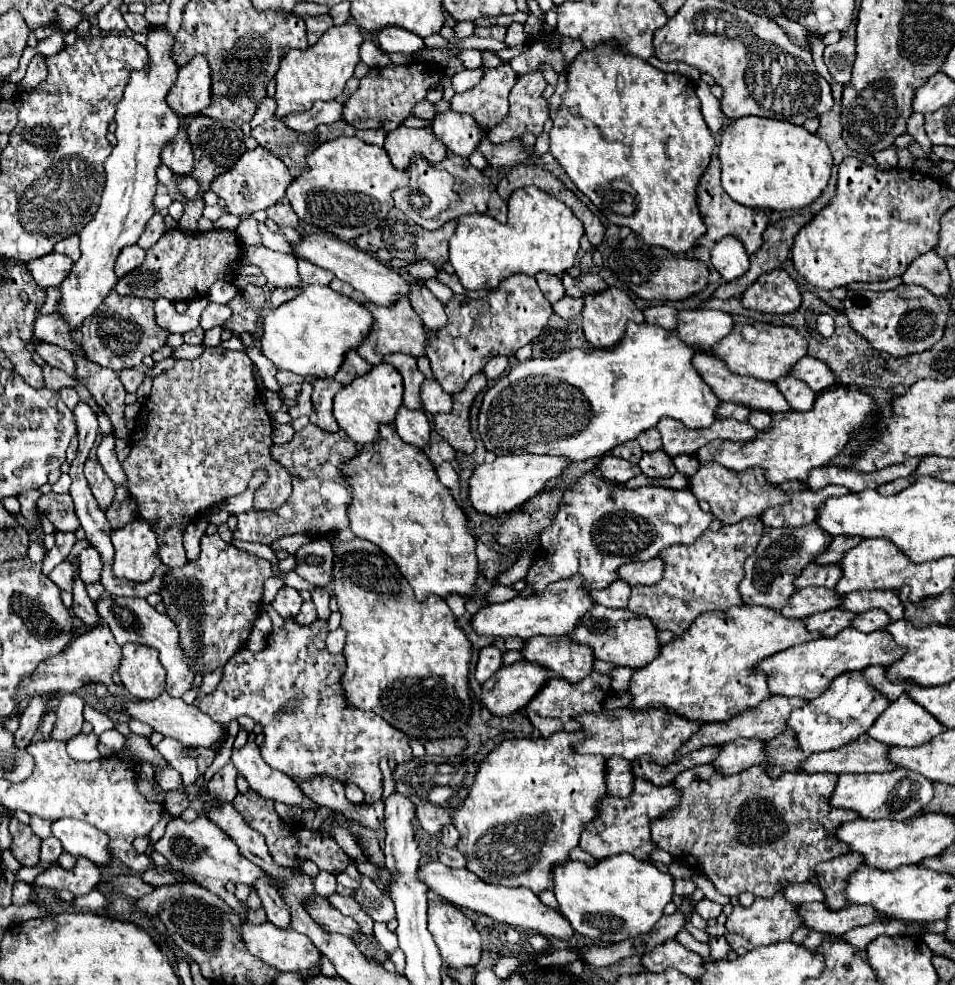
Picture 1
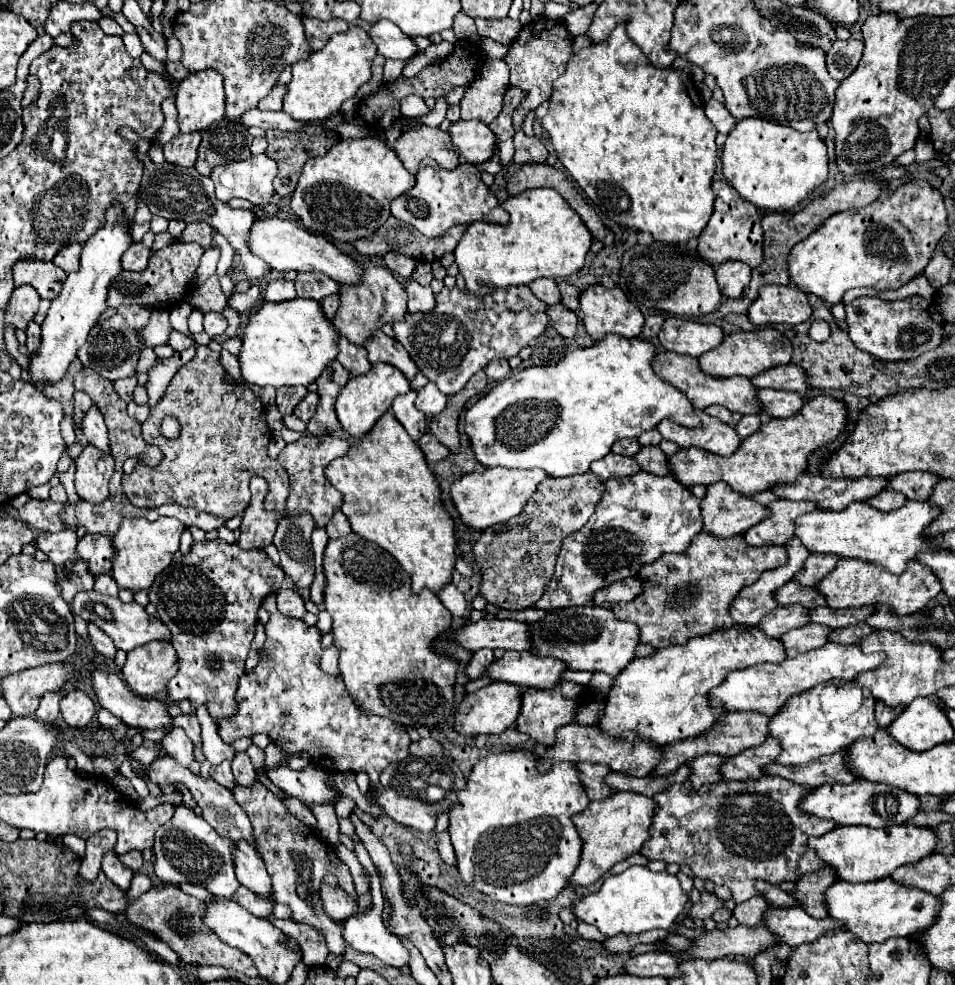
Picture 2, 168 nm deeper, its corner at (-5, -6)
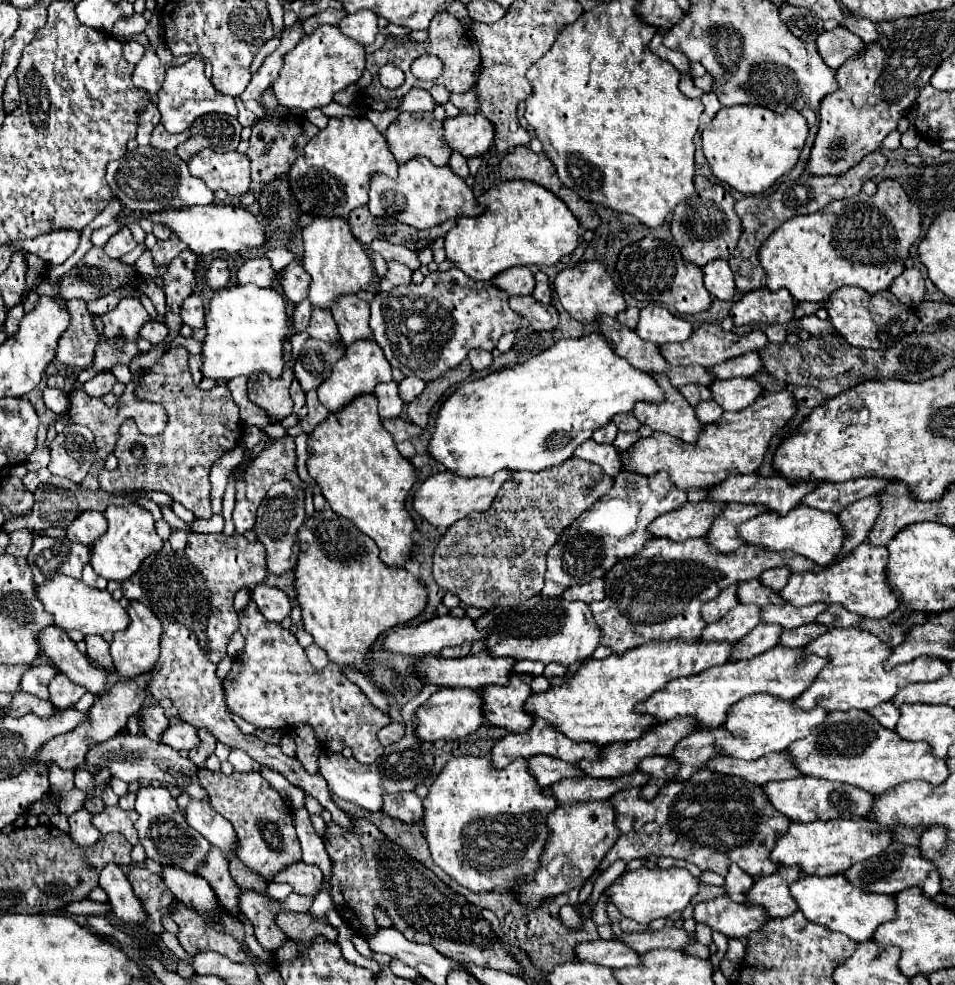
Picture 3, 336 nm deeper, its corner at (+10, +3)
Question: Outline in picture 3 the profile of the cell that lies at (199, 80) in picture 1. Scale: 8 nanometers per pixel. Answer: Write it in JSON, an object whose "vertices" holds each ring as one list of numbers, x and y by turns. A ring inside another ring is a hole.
{"vertices":[[189,59,187,63,179,67,169,67,165,75,165,83,161,87,159,95,159,113,161,113,161,123,169,133,181,133,191,127,191,123,205,115,205,113,225,113,237,117,237,107,233,97,223,97,217,93,217,89,211,85,211,81,203,73,203,61,201,59]]}

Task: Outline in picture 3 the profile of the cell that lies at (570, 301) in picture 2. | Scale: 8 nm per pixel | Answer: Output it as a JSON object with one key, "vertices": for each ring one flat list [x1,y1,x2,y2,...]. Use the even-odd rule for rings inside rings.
{"vertices":[[537,273,535,275,537,279,537,285,535,285,535,291,533,291,533,297,541,303,551,303,551,287,549,287,549,279,545,273]]}

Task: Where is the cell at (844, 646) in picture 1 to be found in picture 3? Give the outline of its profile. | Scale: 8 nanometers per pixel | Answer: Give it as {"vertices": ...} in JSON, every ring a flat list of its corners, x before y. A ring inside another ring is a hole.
{"vertices":[[777,645,757,657,743,659,743,661,729,661,725,665,711,667,699,675,675,679,669,683,669,687,651,695,639,707,639,711,647,711,659,721,693,715,703,729,713,729,713,727,721,727,723,721,727,719,729,707,747,695,771,693,781,699,799,697,809,685,813,685,819,671,827,665,829,665,829,657,817,657,817,655,805,653,803,647]]}

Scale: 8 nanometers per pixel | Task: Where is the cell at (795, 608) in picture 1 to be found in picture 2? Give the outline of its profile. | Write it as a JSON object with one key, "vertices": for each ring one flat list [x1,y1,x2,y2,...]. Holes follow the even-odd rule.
{"vertices":[[788,606,788,608,776,608,770,614,760,620,760,628,768,638,778,638,788,630,800,628,808,624,808,610,802,606]]}

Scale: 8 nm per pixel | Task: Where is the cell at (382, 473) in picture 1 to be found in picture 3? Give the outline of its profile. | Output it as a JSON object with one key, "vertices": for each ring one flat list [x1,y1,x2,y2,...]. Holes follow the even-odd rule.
{"vertices":[[375,395,355,399,345,411,329,415,325,423,311,433,307,469,331,509,369,535,389,567,405,567,413,555,413,533,417,531,415,521,405,509,405,499,417,481,417,473,415,467,401,457,393,437,383,427]]}

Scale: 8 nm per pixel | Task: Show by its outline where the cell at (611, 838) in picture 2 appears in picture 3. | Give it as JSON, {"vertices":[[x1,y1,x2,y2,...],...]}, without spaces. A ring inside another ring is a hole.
{"vertices":[[589,801,589,803,565,803,549,813,551,837,541,857,541,871,535,875,529,887,517,887,521,903,527,907,539,907,547,897,567,893,573,887,581,887,593,871,603,861,605,853,619,839,615,825,615,811,609,801]]}

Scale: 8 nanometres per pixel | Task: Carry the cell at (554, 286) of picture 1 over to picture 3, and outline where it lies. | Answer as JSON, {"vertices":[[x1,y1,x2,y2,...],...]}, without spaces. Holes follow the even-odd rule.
{"vertices":[[513,267,493,279,493,285,509,291,509,295,531,295,535,289,535,275,529,267]]}

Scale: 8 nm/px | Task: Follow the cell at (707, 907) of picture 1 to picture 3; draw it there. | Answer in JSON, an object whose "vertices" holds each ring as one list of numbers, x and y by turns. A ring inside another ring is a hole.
{"vertices":[[721,895,713,901,703,901,695,905,695,921,707,923,711,929,721,931,727,937,747,937,757,933,771,917,761,905,741,905]]}

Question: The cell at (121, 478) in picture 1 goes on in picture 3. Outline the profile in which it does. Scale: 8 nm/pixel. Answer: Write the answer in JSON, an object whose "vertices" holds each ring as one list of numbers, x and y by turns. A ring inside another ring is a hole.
{"vertices":[[45,389,43,391,43,401,45,401,45,405,55,413,55,415,59,415,59,417,69,417,69,397,67,397,67,393,63,393,63,391,59,391,59,389]]}

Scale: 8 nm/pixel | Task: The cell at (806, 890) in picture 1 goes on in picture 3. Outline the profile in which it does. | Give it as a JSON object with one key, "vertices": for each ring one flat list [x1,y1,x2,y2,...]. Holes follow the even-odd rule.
{"vertices":[[737,865,729,867,729,873,725,877,725,891,733,901,747,903,747,893,751,885,753,885,753,879,745,871,741,871,741,867]]}

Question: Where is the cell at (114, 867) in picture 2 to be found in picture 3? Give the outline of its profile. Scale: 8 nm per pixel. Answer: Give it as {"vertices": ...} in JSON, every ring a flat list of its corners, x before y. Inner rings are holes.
{"vertices":[[109,863,107,867,103,867,99,875,99,887,103,887,109,895,109,903,117,917,137,927,141,925,145,911,141,911,141,901,133,895,133,889,129,887,129,881,119,865]]}

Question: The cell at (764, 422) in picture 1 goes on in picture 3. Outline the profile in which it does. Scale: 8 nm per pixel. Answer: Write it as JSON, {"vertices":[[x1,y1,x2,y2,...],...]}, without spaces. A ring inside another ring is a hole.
{"vertices":[[703,401,701,405,695,407,695,411,697,411,697,417,701,417,701,421,705,425,717,423,723,417,723,409,717,403,713,403,713,401]]}

